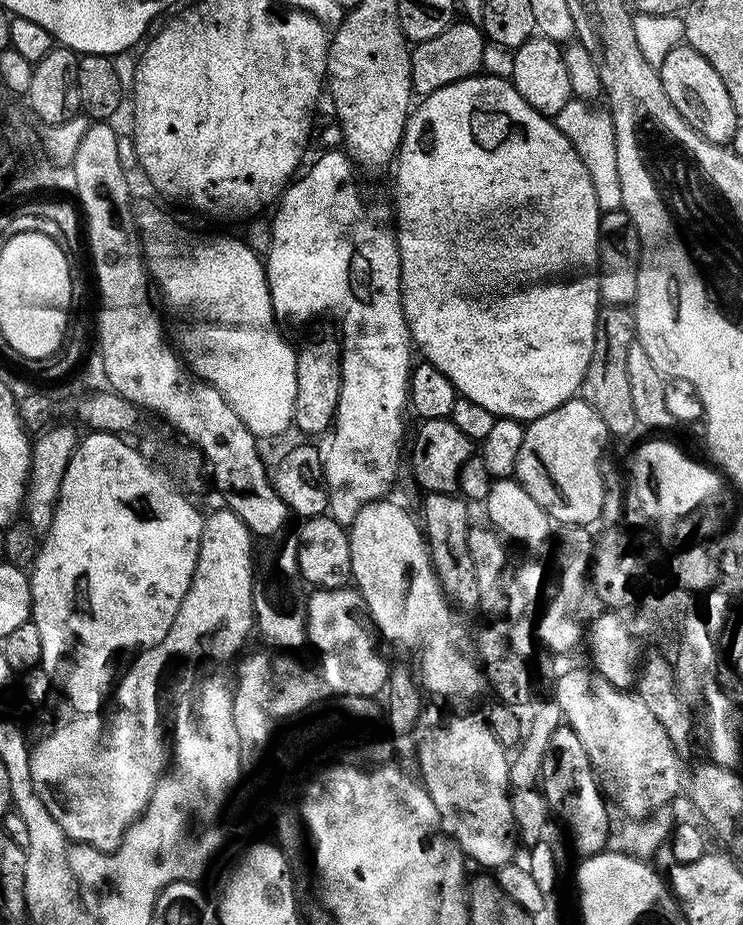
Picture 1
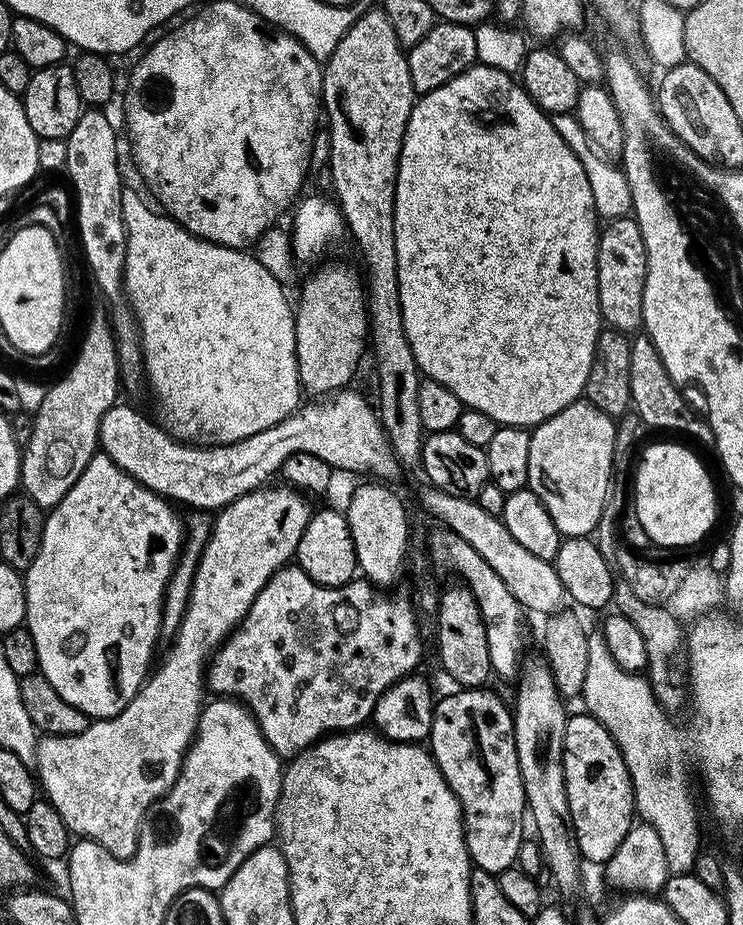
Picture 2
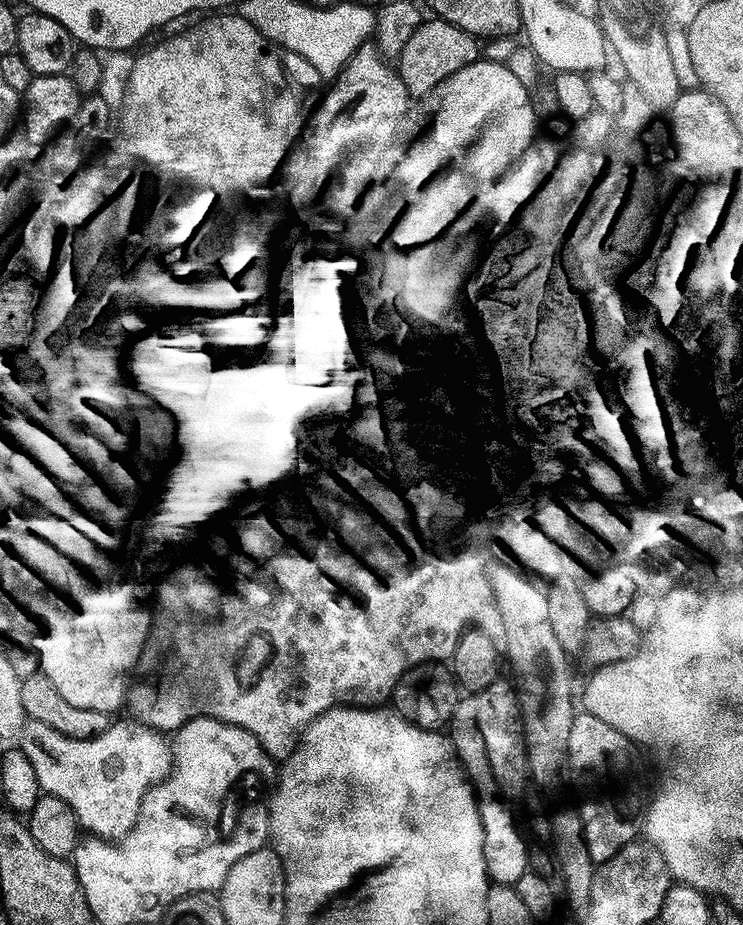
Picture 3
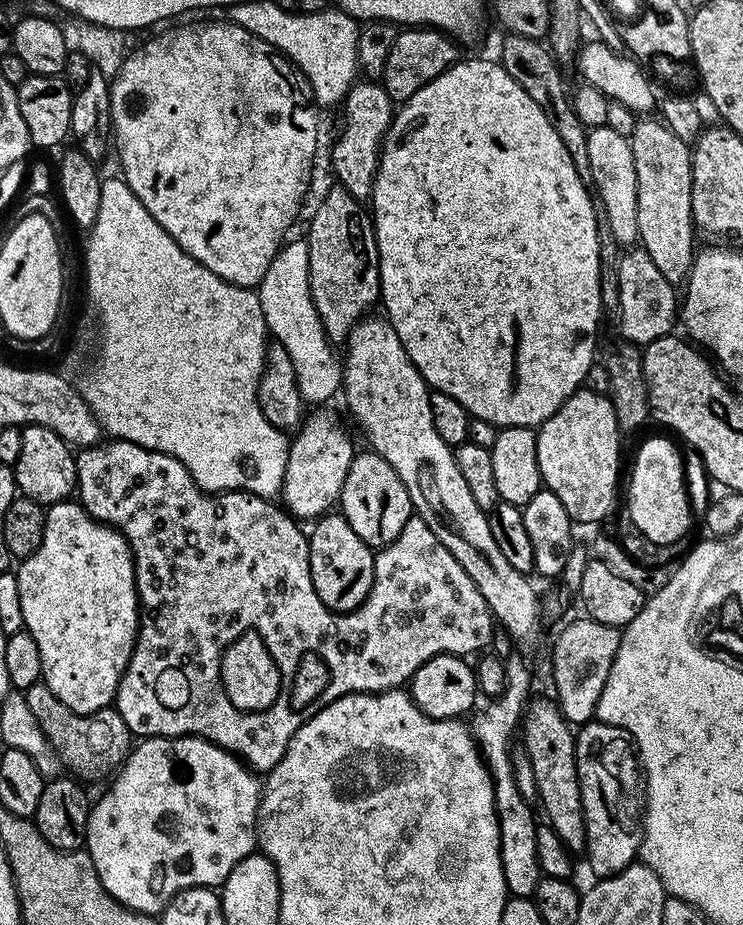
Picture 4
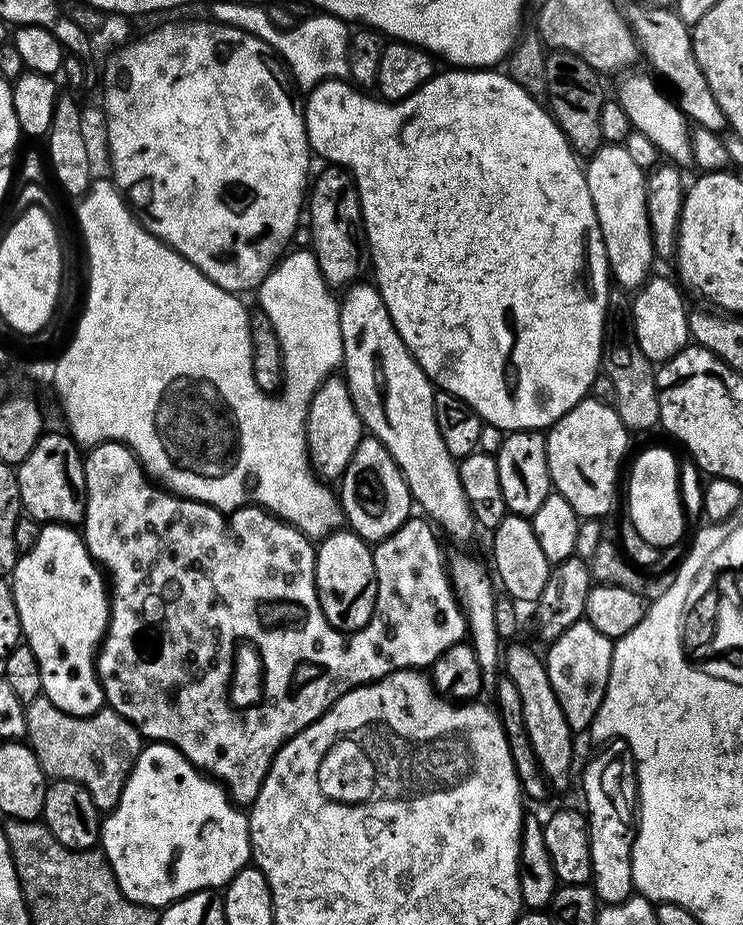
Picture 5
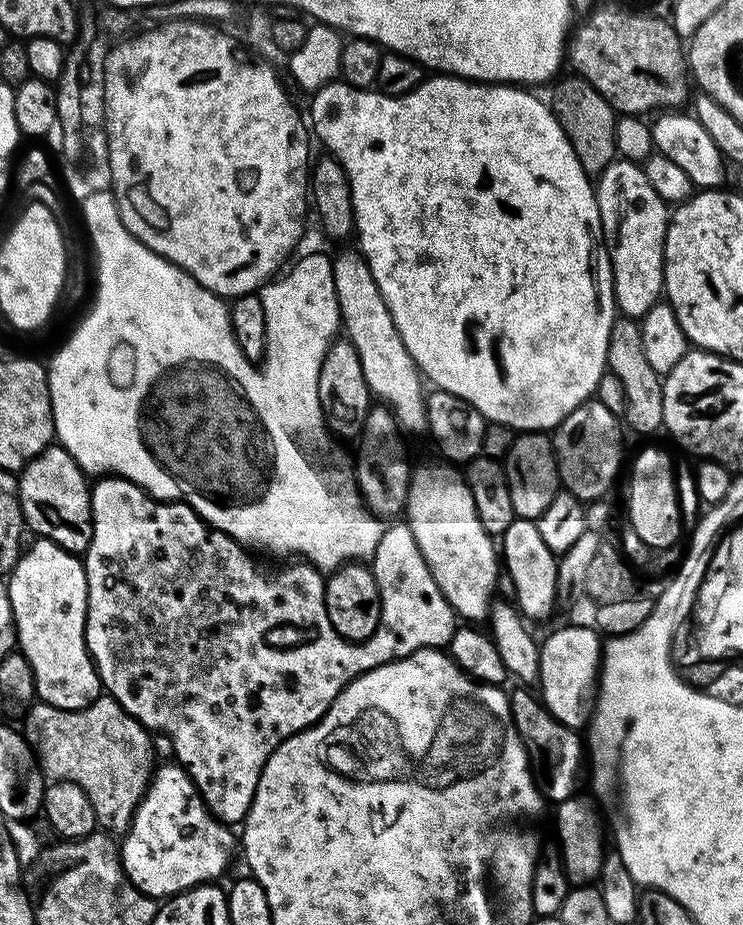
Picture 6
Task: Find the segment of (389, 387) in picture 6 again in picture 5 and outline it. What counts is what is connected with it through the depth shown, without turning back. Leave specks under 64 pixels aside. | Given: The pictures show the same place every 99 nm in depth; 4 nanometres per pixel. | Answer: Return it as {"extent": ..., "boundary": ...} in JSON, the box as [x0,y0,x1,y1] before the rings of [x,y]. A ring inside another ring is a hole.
{"extent":[340,282,478,544],"boundary":[[[357,282],[343,293],[340,305],[340,329],[342,330],[342,350],[344,355],[343,379],[348,382],[352,401],[365,429],[376,436],[390,450],[394,462],[404,475],[406,486],[410,490],[413,501],[418,505],[425,517],[441,533],[445,532],[452,540],[464,544],[475,532],[478,532],[476,515],[470,510],[470,502],[462,490],[462,482],[458,478],[456,465],[458,461],[446,450],[446,442],[442,442],[442,434],[438,434],[438,422],[434,422],[434,398],[436,392],[428,375],[420,369],[419,362],[413,358],[412,352],[402,342],[394,322],[390,318],[390,310],[386,310],[386,302],[382,302],[380,289],[375,283]]]}

